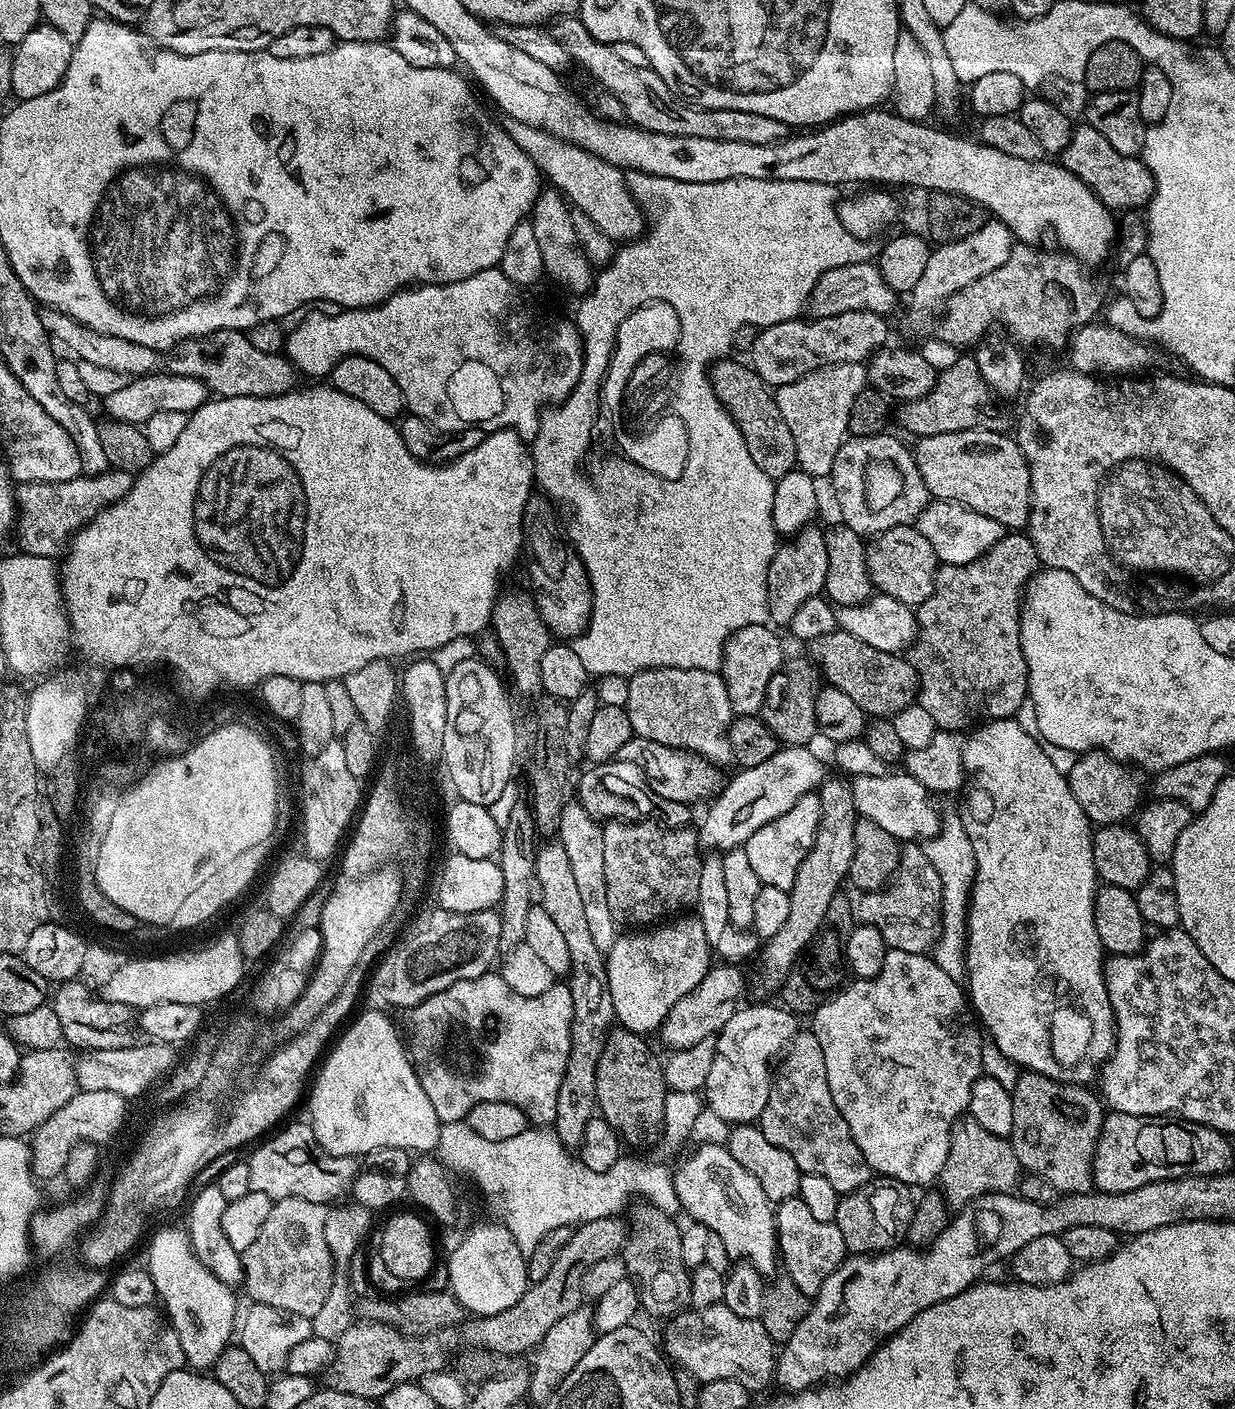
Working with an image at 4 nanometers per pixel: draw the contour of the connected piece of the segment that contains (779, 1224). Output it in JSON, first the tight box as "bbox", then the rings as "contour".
{"bbox":[775,1195,846,1298],"contour":[[[799,1195],[783,1200],[782,1203],[775,1205],[776,1215],[776,1238],[779,1244],[778,1256],[782,1261],[783,1271],[806,1294],[809,1298],[815,1298],[822,1290],[822,1282],[838,1270],[838,1266],[846,1258],[846,1249],[842,1230],[834,1222],[818,1222],[802,1202]]]}

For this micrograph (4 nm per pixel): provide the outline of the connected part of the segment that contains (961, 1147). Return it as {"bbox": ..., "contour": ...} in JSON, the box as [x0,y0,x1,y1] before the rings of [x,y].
{"bbox":[938,1114,1022,1210],"contour":[[[969,1114],[954,1122],[950,1150],[938,1177],[939,1191],[953,1209],[959,1210],[974,1198],[985,1196],[988,1192],[1011,1193],[1021,1179],[1022,1169],[1009,1137],[992,1134]]]}

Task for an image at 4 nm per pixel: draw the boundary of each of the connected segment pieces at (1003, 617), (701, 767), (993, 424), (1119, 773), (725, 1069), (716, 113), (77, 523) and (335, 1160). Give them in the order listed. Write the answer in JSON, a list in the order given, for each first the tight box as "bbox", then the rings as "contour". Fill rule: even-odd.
[{"bbox":[910,530,1040,732],"contour":[[[1020,530],[1009,531],[997,544],[990,546],[990,550],[986,550],[986,554],[982,554],[974,562],[966,562],[965,564],[940,564],[937,567],[936,592],[930,594],[930,598],[926,598],[926,602],[922,602],[915,609],[918,635],[915,644],[910,649],[910,661],[917,670],[917,678],[919,680],[918,703],[926,710],[926,714],[930,714],[930,718],[934,718],[937,729],[945,732],[960,732],[961,730],[965,730],[964,728],[969,727],[968,729],[971,729],[981,722],[1006,720],[1015,717],[1020,711],[1022,702],[1028,699],[1028,667],[1026,666],[1026,658],[1022,652],[1020,609],[1022,607],[1026,585],[1036,575],[1040,567],[1040,555],[1036,552],[1034,542],[1027,534]]]},{"bbox":[619,735,722,804],"contour":[[[633,735],[626,746],[622,746],[619,759],[639,764],[644,770],[647,783],[664,800],[673,800],[676,804],[692,804],[695,800],[708,802],[719,793],[722,787],[720,780],[721,769],[712,761],[696,755],[695,752],[686,752],[682,748],[662,746],[653,740],[644,740]]]},{"bbox":[904,354,1014,437],"contour":[[[961,354],[958,362],[950,370],[939,373],[934,390],[917,400],[907,401],[904,408],[904,424],[915,437],[934,434],[954,434],[958,430],[990,430],[991,432],[1011,433],[1014,428],[1012,412],[1005,401],[982,378],[975,355]]]},{"bbox":[1066,750,1145,825],"contour":[[[1097,750],[1077,755],[1074,766],[1066,775],[1070,794],[1074,794],[1078,806],[1082,806],[1093,825],[1124,824],[1131,821],[1145,803],[1145,773],[1123,760],[1114,759],[1107,752]]]},{"bbox":[702,1004,800,1126],"contour":[[[778,1004],[748,1007],[745,1005],[738,1008],[730,1021],[726,1022],[723,1030],[717,1033],[714,1063],[710,1066],[709,1077],[706,1078],[702,1090],[705,1103],[714,1110],[714,1114],[718,1114],[718,1118],[727,1120],[732,1126],[759,1121],[772,1088],[774,1061],[788,1048],[799,1031],[800,1025],[796,1020],[798,1018],[795,1013]]]},{"bbox":[551,15,790,146],"contour":[[[579,15],[558,16],[551,21],[552,37],[566,46],[569,57],[576,60],[623,106],[627,119],[637,128],[654,134],[670,134],[686,138],[718,138],[718,142],[750,142],[750,146],[770,146],[787,140],[790,129],[766,114],[750,114],[746,110],[710,110],[697,108],[676,95],[656,71],[648,66],[630,66],[618,55],[615,47],[598,42],[586,30]]]},{"bbox":[14,470,133,557],"contour":[[[109,470],[97,476],[83,474],[66,482],[20,484],[14,495],[18,503],[18,536],[29,556],[59,557],[71,539],[85,528],[99,512],[117,504],[132,489],[133,473]]]},{"bbox":[247,1122,358,1206],"contour":[[[308,1122],[283,1128],[257,1143],[251,1149],[252,1157],[247,1157],[252,1191],[266,1194],[273,1202],[286,1198],[302,1198],[306,1202],[328,1206],[339,1201],[339,1196],[351,1189],[352,1181],[358,1175],[357,1161],[350,1157],[330,1155],[319,1144]]]}]

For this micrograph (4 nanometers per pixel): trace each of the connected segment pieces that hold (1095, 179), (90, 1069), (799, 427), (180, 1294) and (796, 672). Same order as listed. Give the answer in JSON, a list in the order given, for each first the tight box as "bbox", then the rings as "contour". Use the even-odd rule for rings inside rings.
[{"bbox":[1059,122,1156,210],"contour":[[[1087,122],[1081,124],[1081,128],[1079,125],[1073,129],[1066,150],[1059,153],[1059,163],[1063,164],[1066,170],[1070,170],[1070,174],[1082,178],[1082,182],[1091,186],[1094,194],[1108,208],[1136,210],[1132,208],[1141,207],[1140,209],[1143,209],[1156,194],[1156,180],[1152,177],[1148,165],[1139,155],[1122,155],[1098,130],[1094,130],[1092,124]]]},{"bbox":[76,1042,176,1098],"contour":[[[141,1042],[138,1046],[118,1050],[84,1050],[79,1053],[76,1062],[76,1083],[83,1090],[110,1090],[110,1094],[125,1098],[140,1096],[160,1079],[161,1083],[176,1068],[176,1052],[173,1045],[155,1042]]]},{"bbox":[775,364,868,478],"contour":[[[831,364],[775,389],[778,410],[782,410],[782,418],[786,418],[790,434],[794,434],[800,470],[815,478],[831,477],[834,458],[838,458],[838,450],[850,436],[850,406],[854,406],[854,398],[867,387],[868,370],[864,364]]]},{"bbox":[146,1227,236,1370],"contour":[[[183,1227],[162,1228],[151,1238],[146,1271],[151,1275],[159,1301],[164,1302],[169,1323],[178,1334],[185,1363],[194,1370],[208,1370],[215,1367],[218,1358],[231,1343],[233,1330],[233,1336],[236,1330],[236,1298],[233,1287],[216,1278],[213,1272],[201,1262],[192,1248],[192,1240]]]},{"bbox":[762,655,822,746],"contour":[[[807,655],[804,656],[796,656],[793,660],[792,657],[785,659],[783,669],[774,674],[773,680],[769,684],[768,696],[764,702],[762,711],[764,725],[777,736],[779,741],[788,746],[808,746],[813,743],[811,740],[814,738],[817,739],[818,736],[816,699],[822,687],[822,680],[818,675],[815,663]]]}]

